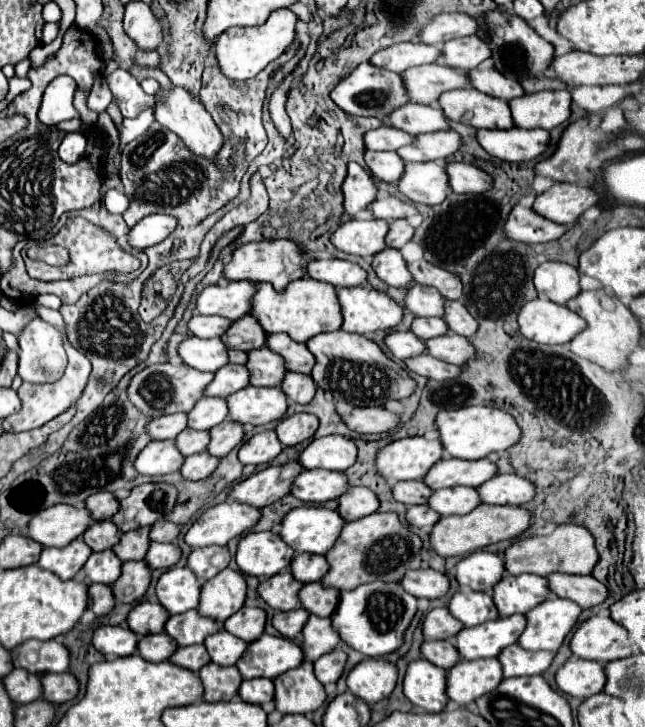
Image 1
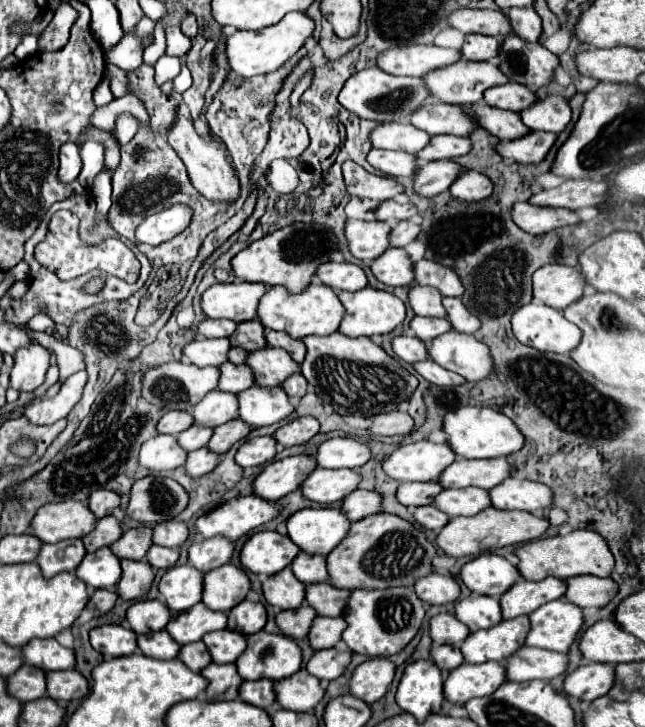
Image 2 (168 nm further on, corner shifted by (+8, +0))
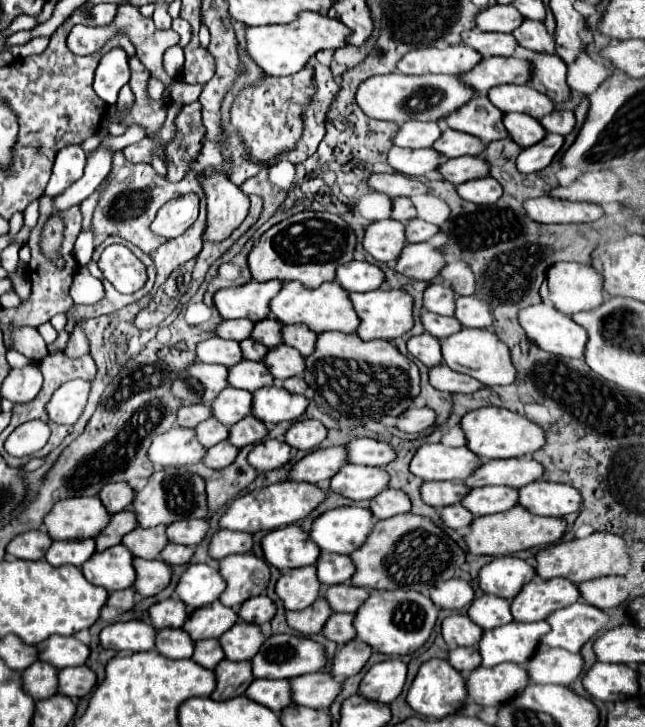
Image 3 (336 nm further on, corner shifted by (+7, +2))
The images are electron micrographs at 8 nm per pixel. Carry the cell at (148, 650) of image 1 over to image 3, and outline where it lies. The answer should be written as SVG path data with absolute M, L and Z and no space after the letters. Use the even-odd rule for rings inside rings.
M165 628L165 630L157 632L155 648L159 654L163 654L167 658L191 658L195 642L181 628L177 628L177 630Z

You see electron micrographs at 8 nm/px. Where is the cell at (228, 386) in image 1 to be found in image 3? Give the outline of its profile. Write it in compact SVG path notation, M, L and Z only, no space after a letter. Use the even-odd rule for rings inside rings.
M241 360L239 364L235 364L235 366L229 368L227 382L229 382L233 388L243 388L243 390L255 392L257 388L271 386L271 384L273 384L273 376L269 374L269 370L265 368L263 362Z

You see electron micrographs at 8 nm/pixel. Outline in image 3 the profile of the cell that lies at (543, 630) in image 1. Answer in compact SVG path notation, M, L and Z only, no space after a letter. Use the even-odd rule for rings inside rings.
M575 602L571 606L551 612L545 622L551 630L541 638L541 644L551 648L565 648L569 652L579 652L581 646L597 636L607 624L609 616L585 602Z

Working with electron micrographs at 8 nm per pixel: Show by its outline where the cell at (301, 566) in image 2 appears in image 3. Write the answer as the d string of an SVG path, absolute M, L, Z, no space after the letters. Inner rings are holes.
M321 552L321 556L317 558L317 578L321 584L325 586L333 586L333 584L343 584L347 582L353 572L355 566L351 562L349 556L341 556L341 554L329 554L329 552Z

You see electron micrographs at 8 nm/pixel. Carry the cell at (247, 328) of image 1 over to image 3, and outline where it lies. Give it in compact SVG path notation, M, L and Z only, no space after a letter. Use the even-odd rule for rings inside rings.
M273 318L259 320L259 322L255 322L255 328L253 328L253 332L251 332L251 338L253 338L255 342L261 342L263 346L273 348L273 346L281 344L281 334L279 334L281 326L283 326L283 324L275 322Z

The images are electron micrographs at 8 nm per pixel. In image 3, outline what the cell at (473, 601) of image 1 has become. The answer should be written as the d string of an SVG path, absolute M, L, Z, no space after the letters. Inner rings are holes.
M489 594L475 598L471 602L467 614L483 630L497 628L497 626L503 626L513 620L511 612L509 612L509 600L499 598L499 596L489 596Z

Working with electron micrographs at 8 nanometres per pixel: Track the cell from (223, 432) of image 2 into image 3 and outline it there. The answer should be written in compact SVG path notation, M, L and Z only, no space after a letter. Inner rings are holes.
M245 416L243 420L239 420L237 424L233 424L229 428L229 438L227 442L231 442L237 448L243 448L247 444L257 444L265 438L267 428L263 422L259 422L255 416Z

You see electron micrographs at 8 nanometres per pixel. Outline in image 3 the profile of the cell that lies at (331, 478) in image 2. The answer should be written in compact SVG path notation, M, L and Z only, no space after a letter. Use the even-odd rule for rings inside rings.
M345 464L331 478L329 490L349 500L369 500L387 488L387 472L383 468Z

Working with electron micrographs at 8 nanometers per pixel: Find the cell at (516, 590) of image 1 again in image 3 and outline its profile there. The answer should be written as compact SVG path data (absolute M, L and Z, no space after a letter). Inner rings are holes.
M533 578L527 582L521 592L511 600L513 620L519 622L537 622L545 620L557 608L569 606L579 600L577 584L567 578Z

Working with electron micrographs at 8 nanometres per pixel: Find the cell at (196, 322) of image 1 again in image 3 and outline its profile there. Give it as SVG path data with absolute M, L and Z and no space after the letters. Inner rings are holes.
M223 320L217 328L215 334L221 338L231 338L231 340L245 340L251 336L253 330L253 322L251 320Z

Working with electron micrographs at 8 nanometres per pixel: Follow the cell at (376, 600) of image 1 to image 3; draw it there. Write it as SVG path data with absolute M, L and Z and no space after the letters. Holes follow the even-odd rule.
M369 588L369 598L355 612L355 640L373 648L373 652L381 652L387 656L403 656L411 654L425 644L431 636L431 630L437 620L437 606L431 598L423 596L415 590L373 590Z

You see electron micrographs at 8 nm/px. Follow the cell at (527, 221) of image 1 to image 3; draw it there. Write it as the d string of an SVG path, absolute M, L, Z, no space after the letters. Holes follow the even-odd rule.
M541 196L535 200L525 200L523 204L529 220L539 224L565 224L565 222L593 222L603 216L601 206L591 206L587 202L567 202L551 196Z

